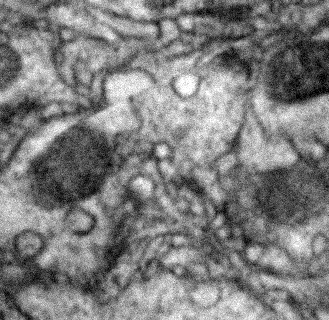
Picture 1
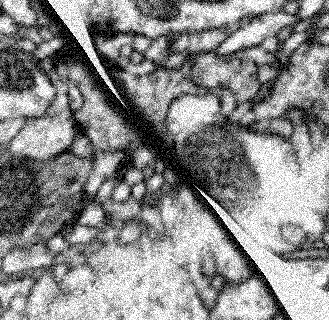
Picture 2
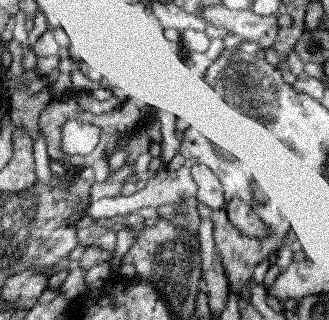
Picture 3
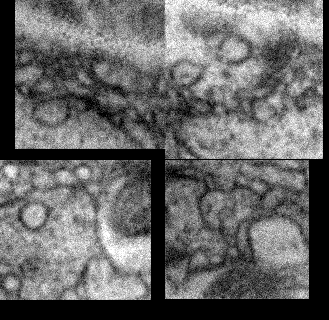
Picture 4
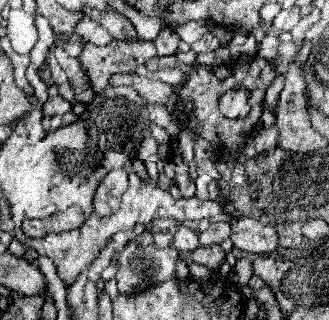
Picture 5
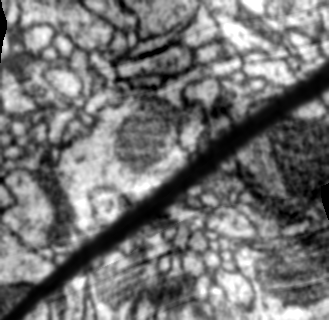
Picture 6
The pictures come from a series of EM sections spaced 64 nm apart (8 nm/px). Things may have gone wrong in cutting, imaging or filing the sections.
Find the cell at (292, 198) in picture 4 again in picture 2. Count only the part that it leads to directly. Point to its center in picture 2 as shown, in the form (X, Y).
(144, 67)

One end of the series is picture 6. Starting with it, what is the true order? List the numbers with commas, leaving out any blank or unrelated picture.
6, 3, 5, 2, 1, 4

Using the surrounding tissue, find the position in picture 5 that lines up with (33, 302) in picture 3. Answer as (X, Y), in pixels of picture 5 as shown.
(265, 284)

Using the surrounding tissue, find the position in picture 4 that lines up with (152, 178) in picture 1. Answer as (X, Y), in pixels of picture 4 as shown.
(28, 3)

